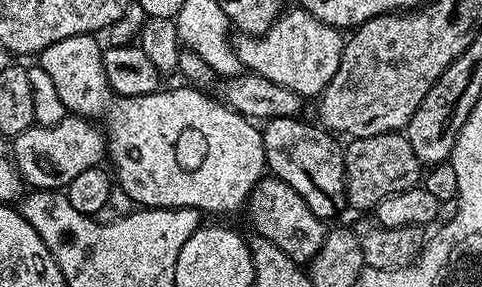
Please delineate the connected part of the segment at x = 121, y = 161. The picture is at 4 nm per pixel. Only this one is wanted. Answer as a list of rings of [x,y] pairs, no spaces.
[[[91,35],[61,39],[45,47],[38,54],[37,63],[49,71],[49,79],[53,79],[53,84],[57,86],[57,95],[61,95],[61,103],[65,103],[68,114],[88,119],[104,117],[107,120],[107,153],[109,161],[111,157],[116,165],[113,177],[118,188],[126,191],[136,206],[149,209],[220,209],[223,213],[242,210],[255,190],[255,184],[263,180],[267,169],[260,126],[230,109],[222,100],[214,96],[206,97],[208,94],[204,90],[194,87],[164,88],[140,97],[116,95],[107,83],[103,49],[95,41],[98,40]]]

